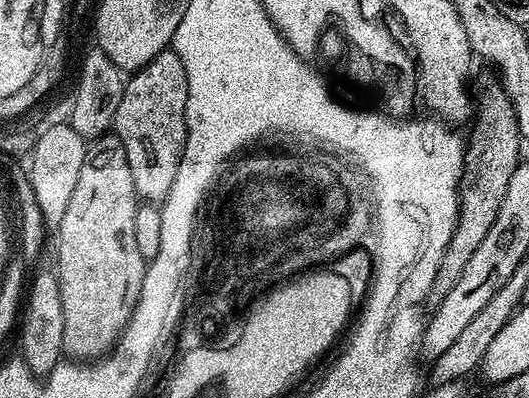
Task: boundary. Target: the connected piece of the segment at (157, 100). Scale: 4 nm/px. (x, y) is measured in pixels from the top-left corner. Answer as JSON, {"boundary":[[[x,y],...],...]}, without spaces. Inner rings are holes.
{"boundary":[[[172,48],[160,51],[147,66],[126,80],[112,130],[124,143],[137,196],[144,202],[164,202],[174,185],[186,147],[186,101],[186,69]]]}

